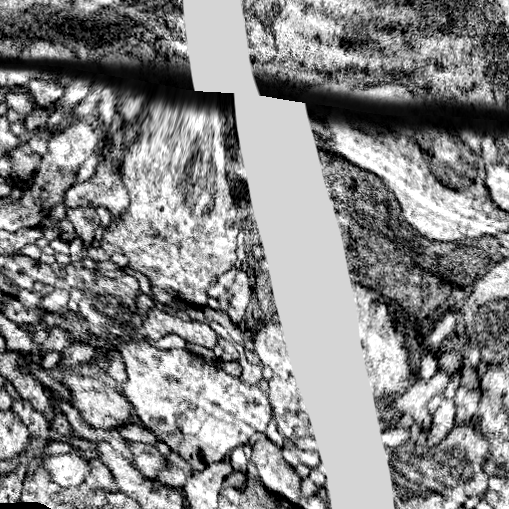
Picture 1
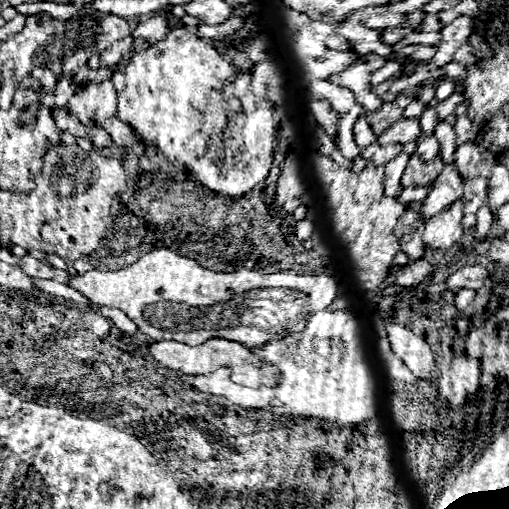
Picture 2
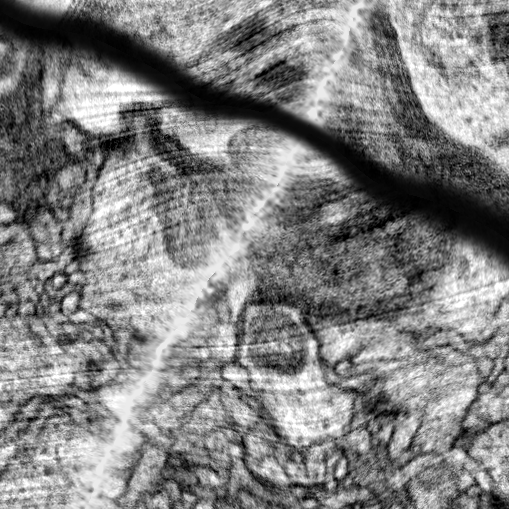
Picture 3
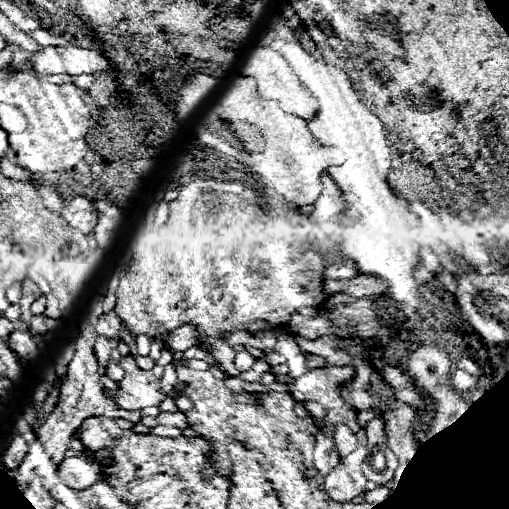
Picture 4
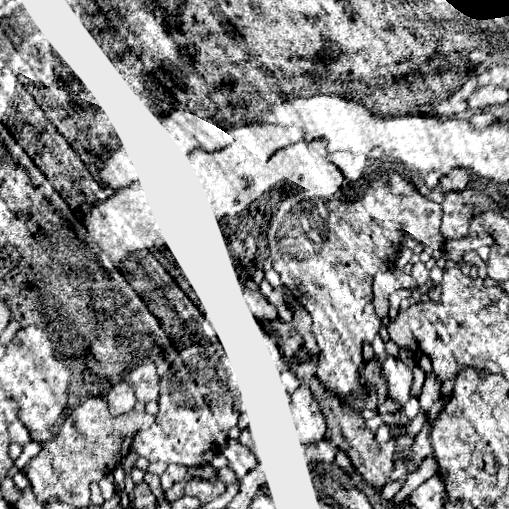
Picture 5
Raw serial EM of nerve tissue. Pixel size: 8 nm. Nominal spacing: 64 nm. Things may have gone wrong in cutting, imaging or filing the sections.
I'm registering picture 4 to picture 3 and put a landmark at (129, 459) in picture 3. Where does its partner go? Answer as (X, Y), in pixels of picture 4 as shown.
(77, 444)

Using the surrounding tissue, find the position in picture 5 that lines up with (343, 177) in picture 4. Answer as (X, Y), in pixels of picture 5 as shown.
(338, 146)

